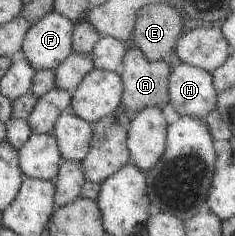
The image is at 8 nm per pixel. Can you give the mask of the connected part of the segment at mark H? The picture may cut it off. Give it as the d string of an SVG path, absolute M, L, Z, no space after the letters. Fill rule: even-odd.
M181 62L170 68L167 76L167 104L177 114L203 121L207 113L213 110L216 96L209 71Z

